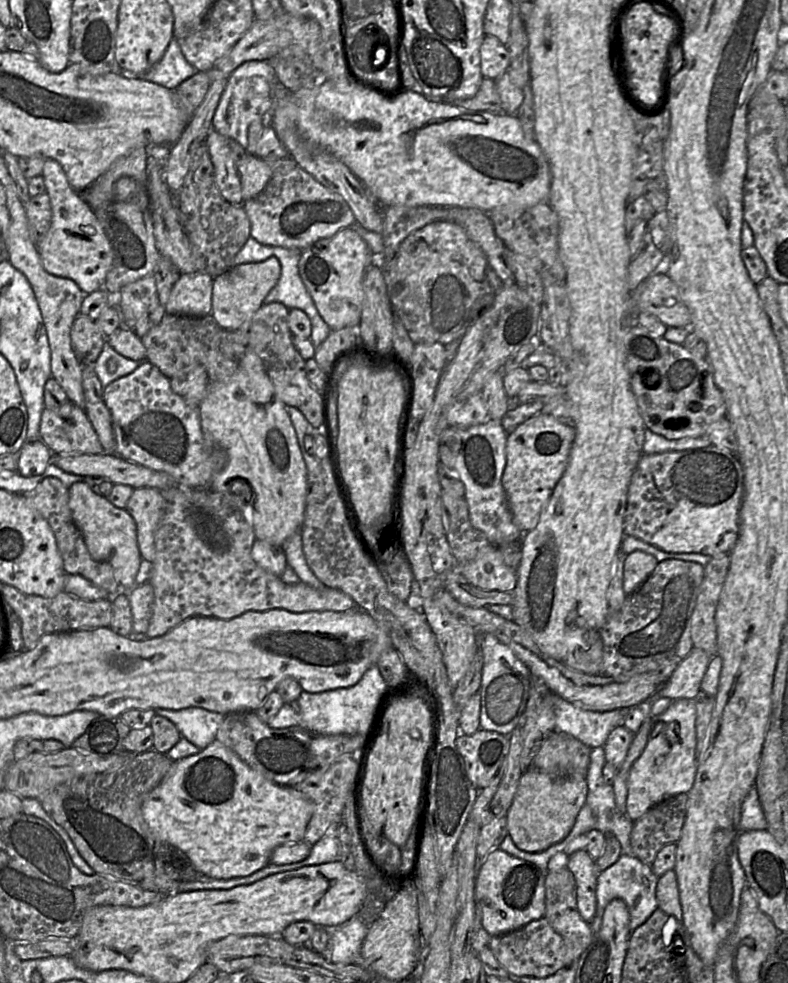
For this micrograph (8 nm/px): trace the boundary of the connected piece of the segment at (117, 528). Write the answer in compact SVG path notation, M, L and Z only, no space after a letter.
M77 482L69 488L69 507L73 520L81 532L91 557L111 565L122 592L134 587L142 562L137 542L137 526L126 509L115 507L107 498L96 494L84 482Z

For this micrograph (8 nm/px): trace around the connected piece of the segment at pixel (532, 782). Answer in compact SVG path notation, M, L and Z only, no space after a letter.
M540 770L525 771L506 816L508 836L524 852L545 851L569 835L579 812L586 804L587 793L587 781L583 775L558 778Z

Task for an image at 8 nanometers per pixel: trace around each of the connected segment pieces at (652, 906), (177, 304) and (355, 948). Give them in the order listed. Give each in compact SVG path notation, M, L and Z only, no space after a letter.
M621 855L613 865L605 869L598 876L596 914L594 919L588 922L593 932L599 930L604 909L613 899L622 900L628 908L630 934L646 922L658 908L656 899L658 879L659 877L653 872L651 865L644 864L635 855Z
M202 272L181 275L171 289L166 313L189 317L210 315L213 280L212 276Z
M354 916L338 926L327 927L327 931L330 942L322 955L333 963L363 966L360 952L368 933L366 925Z

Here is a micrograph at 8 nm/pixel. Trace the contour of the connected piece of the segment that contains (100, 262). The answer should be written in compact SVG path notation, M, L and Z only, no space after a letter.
M45 159L41 176L52 209L50 228L37 244L42 266L52 275L73 280L86 294L103 288L113 264L113 250L95 211L72 188L57 161Z

